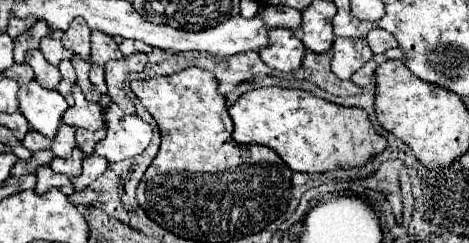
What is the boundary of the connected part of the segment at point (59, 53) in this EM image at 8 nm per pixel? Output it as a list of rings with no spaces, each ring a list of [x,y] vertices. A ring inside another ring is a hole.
[[[57,29],[57,31],[51,31],[51,35],[41,39],[41,51],[51,65],[59,65],[59,61],[73,57],[73,51],[67,51],[67,47],[63,47],[61,37],[63,37],[63,31]]]

